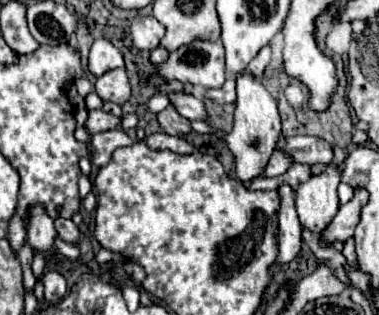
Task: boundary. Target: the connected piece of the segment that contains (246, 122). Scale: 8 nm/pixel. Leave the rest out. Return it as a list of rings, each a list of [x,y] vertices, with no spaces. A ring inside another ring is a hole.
[[[242,71],[236,77],[236,109],[234,109],[234,129],[226,135],[228,147],[236,157],[236,175],[240,181],[250,181],[262,173],[266,159],[270,159],[274,151],[274,143],[280,139],[280,115],[274,97],[264,89],[264,85],[248,71]],[[250,139],[258,139],[258,147],[250,143]]]

